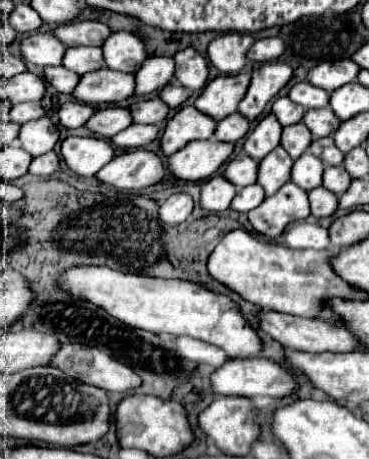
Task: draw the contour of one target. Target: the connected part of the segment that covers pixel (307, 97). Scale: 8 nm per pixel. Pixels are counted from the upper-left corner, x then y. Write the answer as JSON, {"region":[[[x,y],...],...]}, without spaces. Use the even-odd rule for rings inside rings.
{"region":[[[299,82],[289,90],[289,98],[301,106],[309,108],[323,108],[329,106],[329,92],[325,92],[323,88],[317,88],[309,82]]]}

